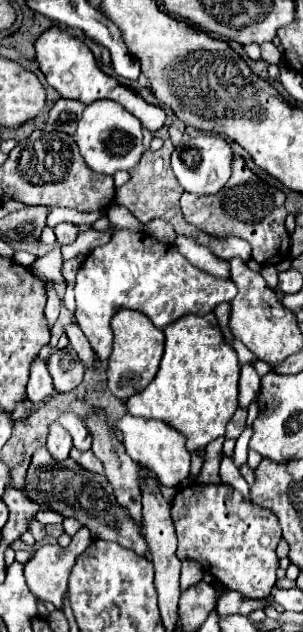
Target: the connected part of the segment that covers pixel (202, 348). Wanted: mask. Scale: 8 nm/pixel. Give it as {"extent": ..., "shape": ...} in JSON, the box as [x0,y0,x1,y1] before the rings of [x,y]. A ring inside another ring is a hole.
{"extent":[126,314,240,452],"shape":[[[214,314],[182,316],[180,320],[168,324],[164,328],[164,334],[166,334],[166,348],[156,378],[142,392],[130,396],[126,400],[126,408],[128,414],[132,416],[142,416],[146,420],[164,420],[166,424],[172,424],[172,428],[176,428],[186,436],[186,448],[190,452],[198,452],[204,450],[208,442],[224,436],[226,424],[238,408],[238,376],[240,376],[238,356],[232,350],[232,346],[224,342],[224,336],[218,328]]]}

